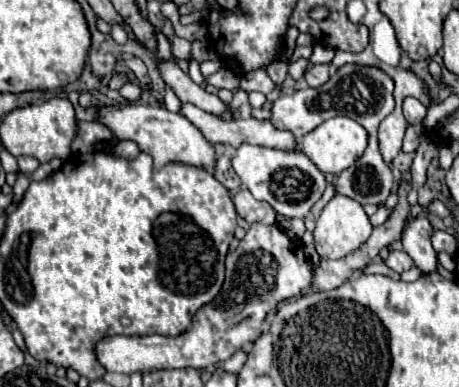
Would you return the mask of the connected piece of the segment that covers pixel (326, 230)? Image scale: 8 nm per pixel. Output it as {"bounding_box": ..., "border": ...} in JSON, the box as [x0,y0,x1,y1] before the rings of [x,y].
{"bounding_box":[314,195,372,259],"border":[[[334,195],[328,201],[328,205],[322,209],[320,217],[316,219],[316,229],[314,229],[316,251],[322,259],[342,259],[354,249],[358,249],[370,237],[370,233],[372,233],[372,225],[368,221],[364,207],[350,197]]]}

